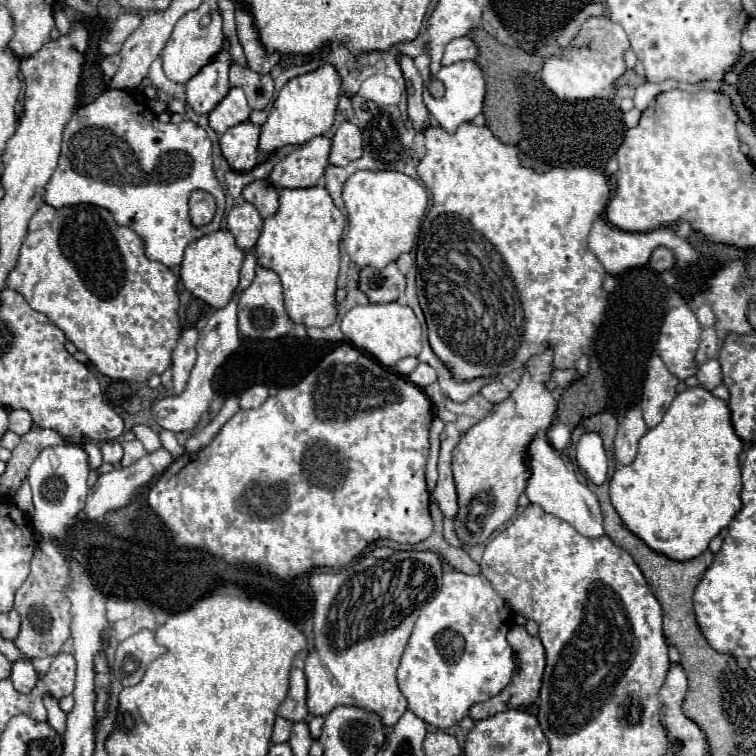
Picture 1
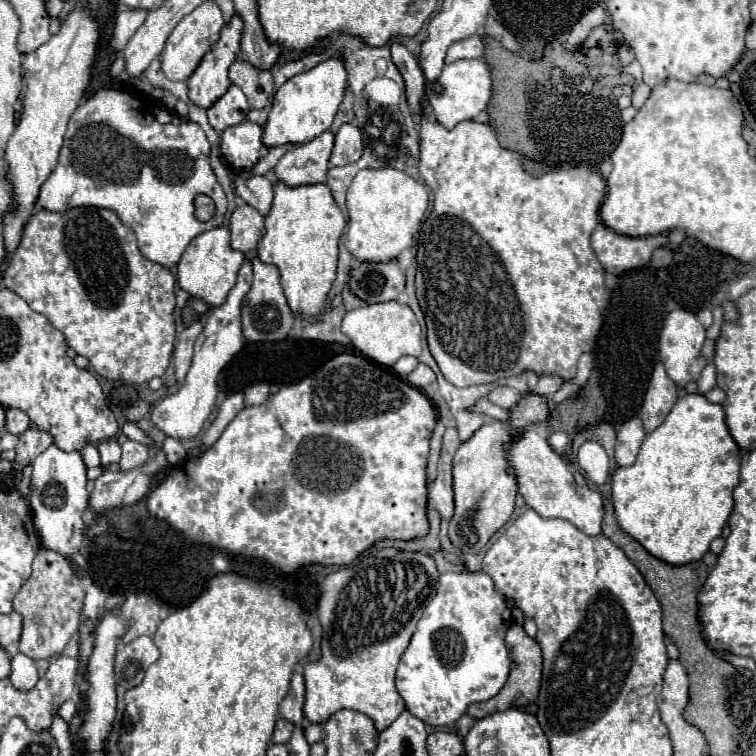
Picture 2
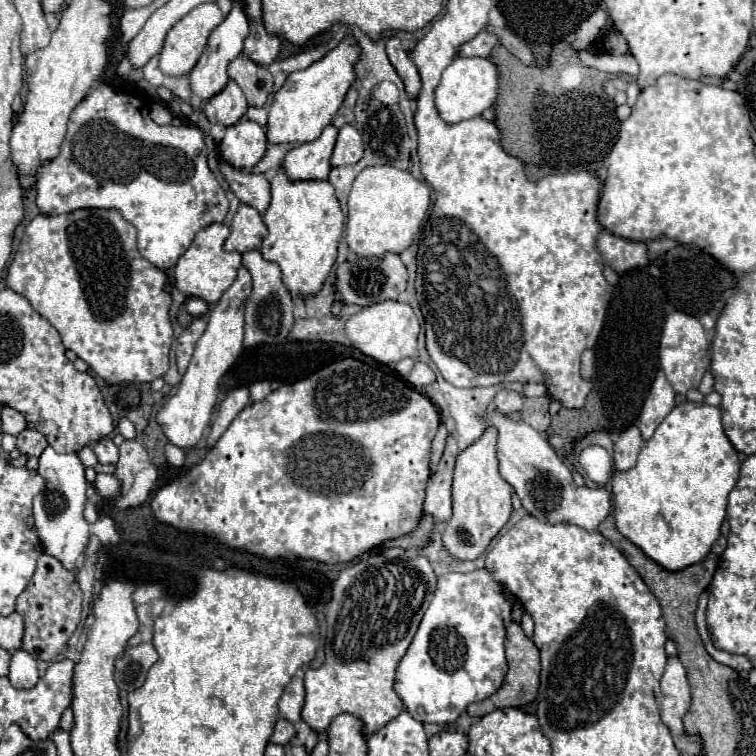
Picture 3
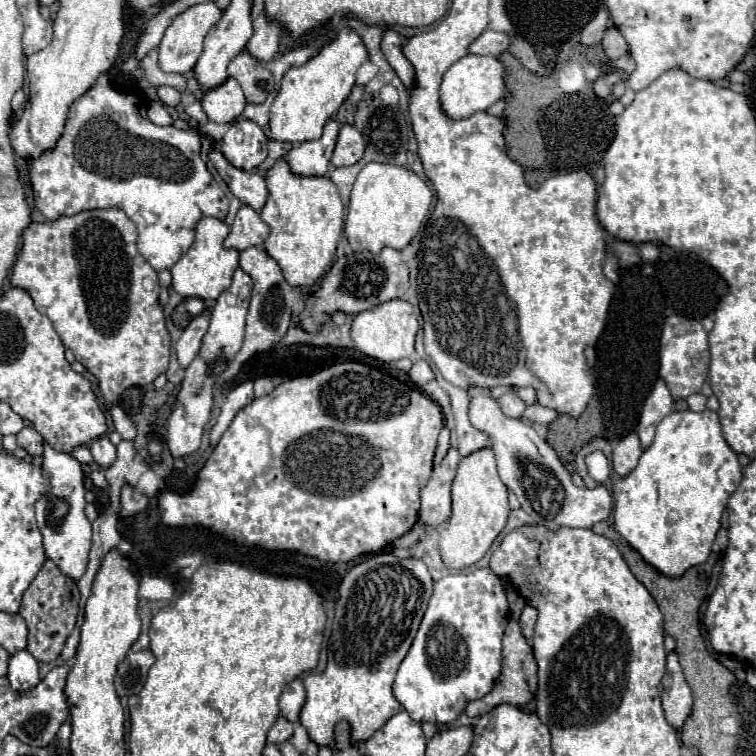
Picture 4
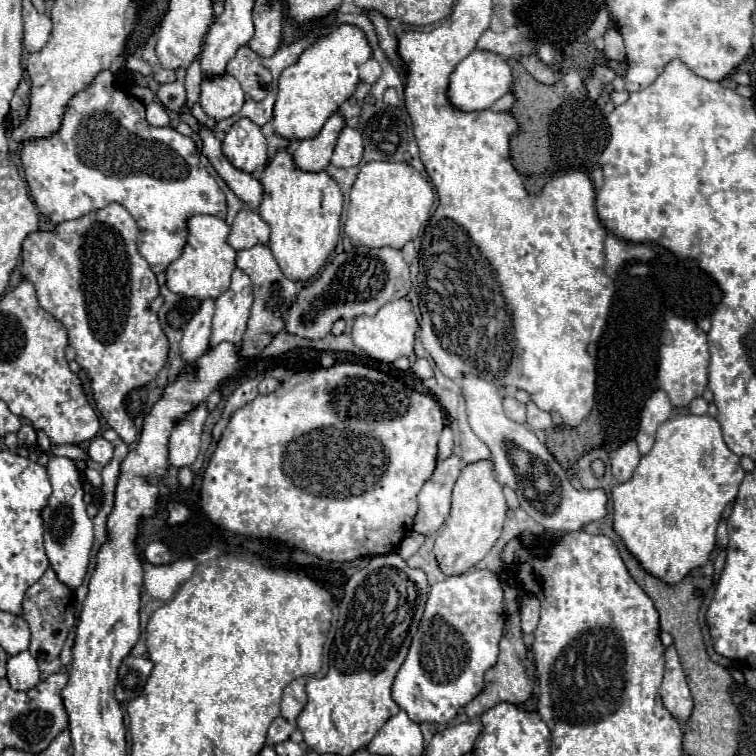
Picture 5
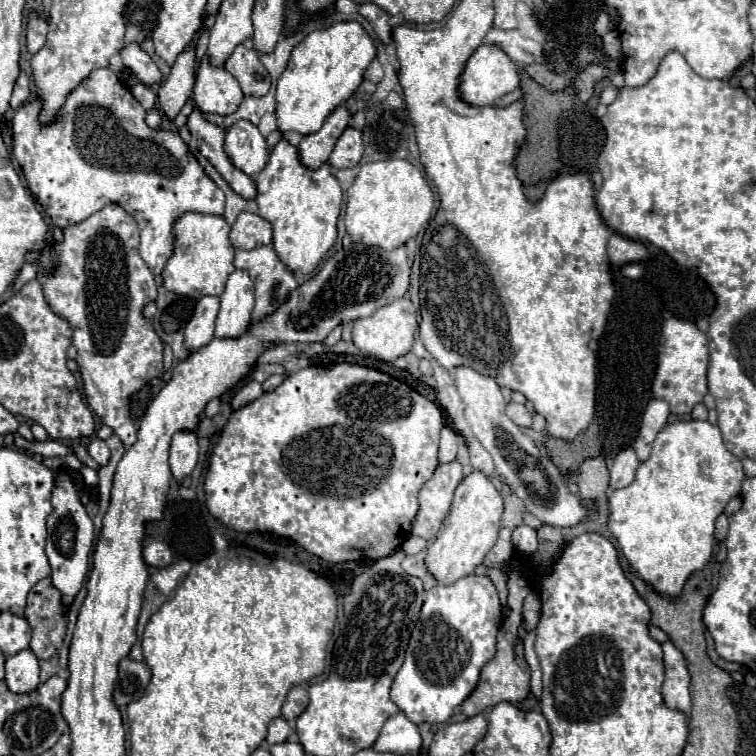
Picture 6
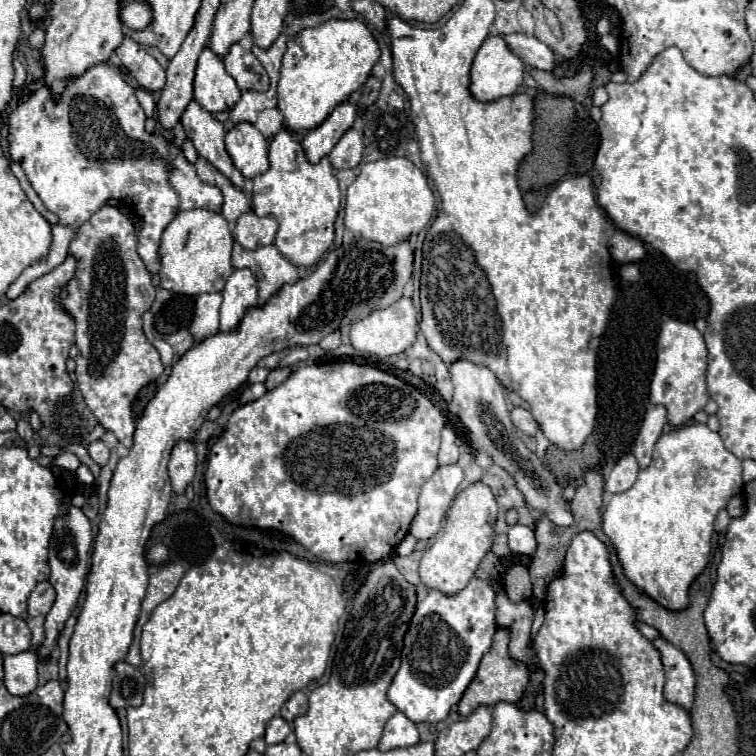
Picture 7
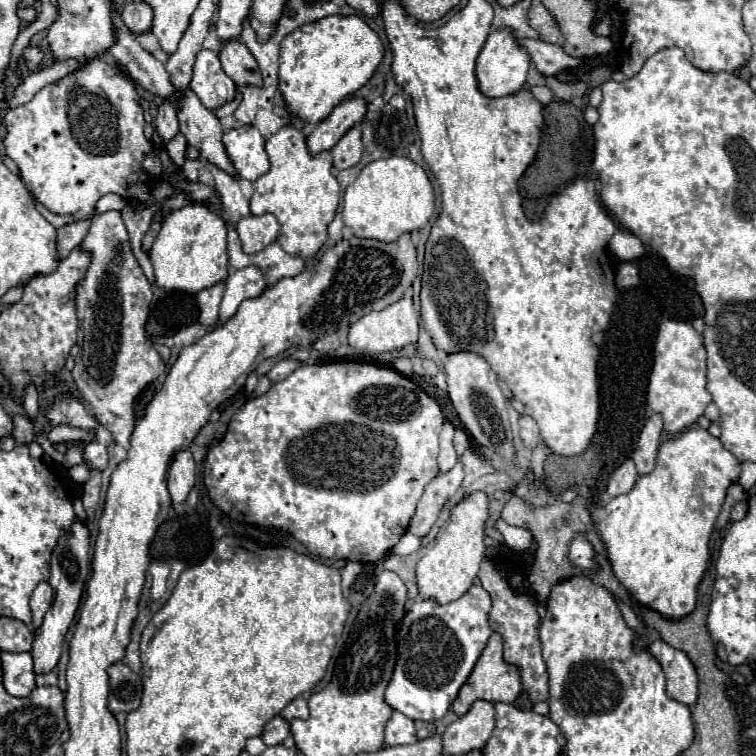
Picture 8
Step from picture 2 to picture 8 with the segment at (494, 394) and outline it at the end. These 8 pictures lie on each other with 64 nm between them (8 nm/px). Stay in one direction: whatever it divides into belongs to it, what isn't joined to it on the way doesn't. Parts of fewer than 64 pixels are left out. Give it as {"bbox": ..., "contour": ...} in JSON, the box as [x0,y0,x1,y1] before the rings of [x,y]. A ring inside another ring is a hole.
{"bbox":[518,414,540,448],"contour":[[[520,414],[518,416],[518,424],[520,424],[520,436],[524,440],[526,448],[534,448],[540,442],[540,432],[538,432],[538,424],[534,422],[534,418]]]}

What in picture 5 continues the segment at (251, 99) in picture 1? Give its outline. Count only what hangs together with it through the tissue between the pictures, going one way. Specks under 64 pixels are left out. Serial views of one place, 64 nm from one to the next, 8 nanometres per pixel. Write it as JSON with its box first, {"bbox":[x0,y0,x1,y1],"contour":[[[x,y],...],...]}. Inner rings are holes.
{"bbox":[226,46,272,100],"contour":[[[242,46],[236,56],[228,62],[226,74],[234,76],[240,82],[246,98],[264,100],[270,92],[272,74],[268,72],[268,68],[264,68],[262,58],[248,46]]]}

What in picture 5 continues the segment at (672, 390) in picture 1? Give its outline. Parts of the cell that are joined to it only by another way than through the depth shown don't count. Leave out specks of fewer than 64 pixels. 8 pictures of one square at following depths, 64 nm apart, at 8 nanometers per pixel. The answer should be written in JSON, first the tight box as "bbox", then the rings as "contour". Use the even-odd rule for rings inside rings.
{"bbox":[636,390,672,456],"contour":[[[656,390],[644,404],[642,414],[640,414],[640,428],[636,434],[636,442],[640,448],[640,454],[646,456],[654,444],[656,428],[672,416],[672,404],[670,398],[666,396],[664,390]]]}

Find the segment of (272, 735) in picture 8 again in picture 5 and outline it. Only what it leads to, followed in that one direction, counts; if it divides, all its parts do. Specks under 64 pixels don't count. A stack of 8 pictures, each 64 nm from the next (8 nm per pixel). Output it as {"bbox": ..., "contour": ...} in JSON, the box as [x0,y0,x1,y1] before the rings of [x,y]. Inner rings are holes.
{"bbox":[268,716,294,744],"contour":[[[280,716],[280,718],[276,718],[276,720],[270,724],[270,730],[268,730],[268,744],[286,742],[292,732],[294,732],[294,726],[292,726],[288,720],[284,720],[284,718]]]}

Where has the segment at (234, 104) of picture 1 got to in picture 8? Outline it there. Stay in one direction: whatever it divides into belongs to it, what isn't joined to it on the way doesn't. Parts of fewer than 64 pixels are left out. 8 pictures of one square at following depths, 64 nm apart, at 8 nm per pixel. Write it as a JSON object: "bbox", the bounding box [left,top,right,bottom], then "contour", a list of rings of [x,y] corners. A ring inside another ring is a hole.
{"bbox":[192,50,236,110],"contour":[[[200,50],[194,64],[192,92],[208,110],[216,110],[234,100],[236,84],[228,78],[220,66],[218,54],[212,50]]]}

